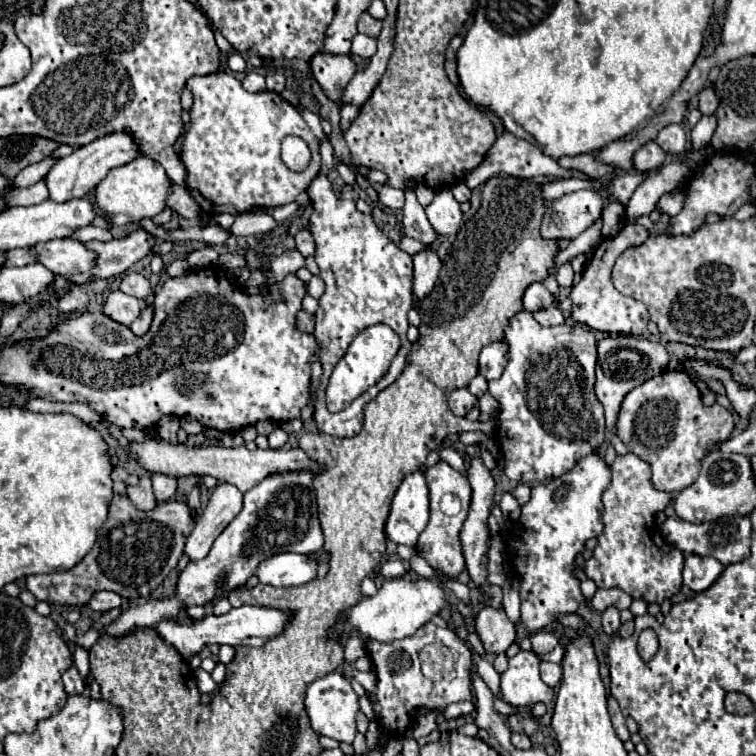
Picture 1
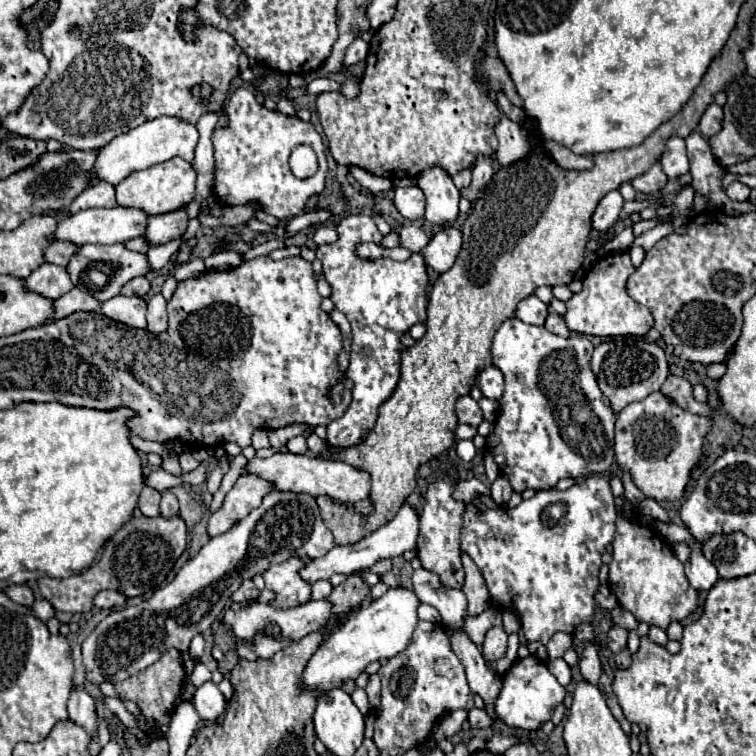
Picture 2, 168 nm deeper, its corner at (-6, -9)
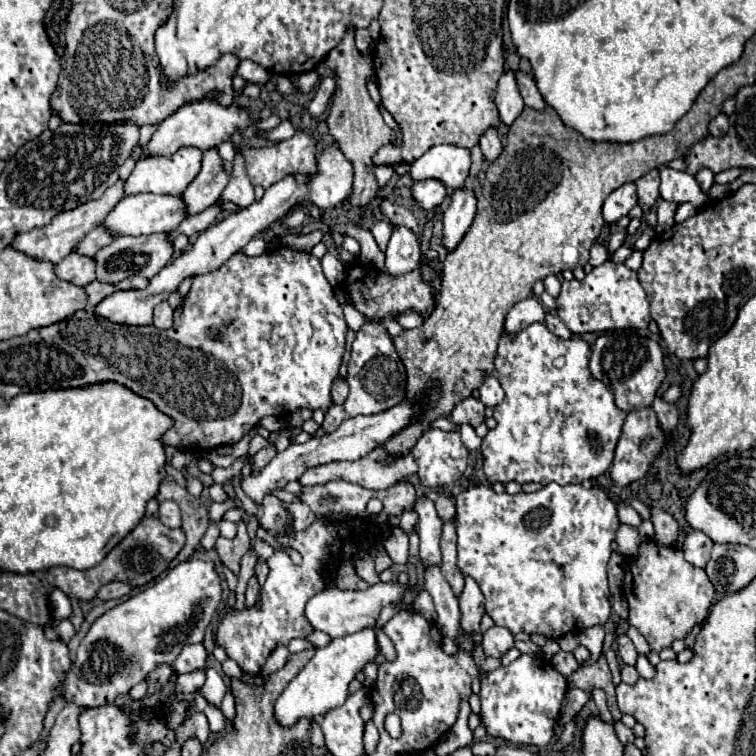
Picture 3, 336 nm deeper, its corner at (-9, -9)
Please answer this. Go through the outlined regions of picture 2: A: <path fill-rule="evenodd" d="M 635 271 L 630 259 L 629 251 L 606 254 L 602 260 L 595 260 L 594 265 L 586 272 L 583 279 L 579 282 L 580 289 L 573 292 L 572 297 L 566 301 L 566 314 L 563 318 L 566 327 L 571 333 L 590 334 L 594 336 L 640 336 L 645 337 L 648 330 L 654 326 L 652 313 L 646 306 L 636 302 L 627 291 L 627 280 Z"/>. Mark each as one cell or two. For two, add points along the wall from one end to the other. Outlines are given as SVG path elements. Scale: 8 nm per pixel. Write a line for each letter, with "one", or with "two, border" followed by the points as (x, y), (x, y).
A: one

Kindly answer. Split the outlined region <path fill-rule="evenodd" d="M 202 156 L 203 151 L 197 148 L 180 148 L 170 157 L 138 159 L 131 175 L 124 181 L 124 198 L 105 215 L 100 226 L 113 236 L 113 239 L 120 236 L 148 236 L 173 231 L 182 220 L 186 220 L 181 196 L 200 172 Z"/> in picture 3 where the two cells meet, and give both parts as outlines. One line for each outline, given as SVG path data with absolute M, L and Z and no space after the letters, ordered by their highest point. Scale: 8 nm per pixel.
M180 148L170 157L138 159L131 175L124 181L124 197L151 193L157 195L182 196L187 186L195 180L202 168L203 151L197 148Z
M141 193L121 198L115 208L105 215L100 226L114 239L120 236L136 237L170 232L177 228L182 220L186 220L186 214L181 196Z

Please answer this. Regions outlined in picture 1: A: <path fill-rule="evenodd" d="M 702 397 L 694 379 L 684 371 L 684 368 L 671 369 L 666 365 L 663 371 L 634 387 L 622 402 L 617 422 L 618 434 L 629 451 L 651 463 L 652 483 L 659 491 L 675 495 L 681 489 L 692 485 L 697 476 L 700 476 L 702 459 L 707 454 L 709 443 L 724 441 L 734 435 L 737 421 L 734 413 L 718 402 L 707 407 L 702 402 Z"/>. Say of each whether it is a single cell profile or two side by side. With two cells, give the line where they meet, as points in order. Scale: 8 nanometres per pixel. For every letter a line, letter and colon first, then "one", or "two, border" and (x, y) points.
A: one

